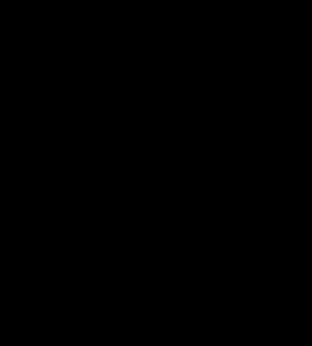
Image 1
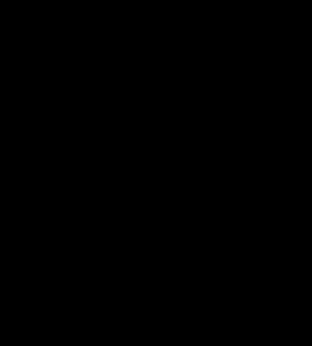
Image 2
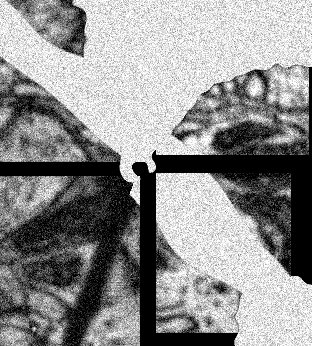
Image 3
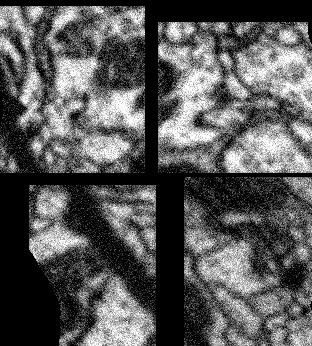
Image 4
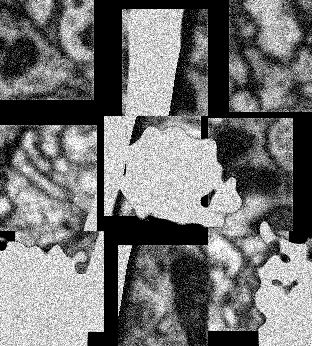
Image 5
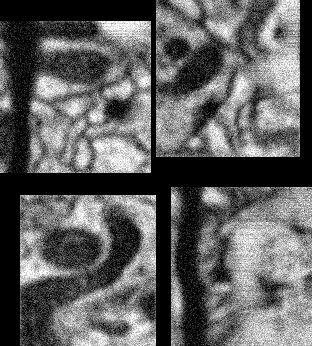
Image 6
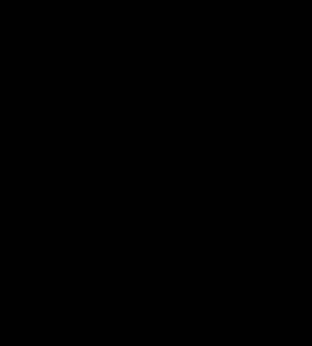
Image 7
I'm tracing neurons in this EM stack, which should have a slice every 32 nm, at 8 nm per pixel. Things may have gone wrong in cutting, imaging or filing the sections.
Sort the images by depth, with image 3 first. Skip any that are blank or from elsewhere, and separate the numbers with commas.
3, 4, 6, 5

